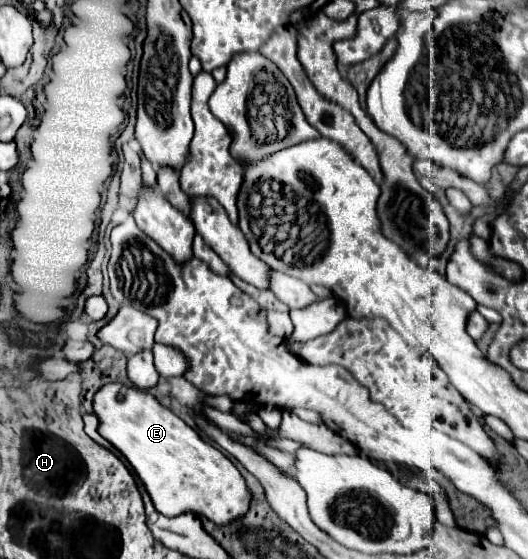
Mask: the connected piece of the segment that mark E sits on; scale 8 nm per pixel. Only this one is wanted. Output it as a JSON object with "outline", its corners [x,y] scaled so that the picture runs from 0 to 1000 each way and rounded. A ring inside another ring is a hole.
{"outline":[[[206,685],[180,703],[180,739],[191,750],[191,778],[206,785],[244,825],[244,832],[259,843],[271,860],[294,911],[313,925],[335,925],[343,918],[366,918],[392,925],[407,939],[422,943],[468,921],[475,900],[475,878],[453,846],[453,839],[403,796],[381,785],[377,771],[358,764],[343,746],[335,746],[324,732],[309,728],[282,699],[237,692],[229,685]]]}

